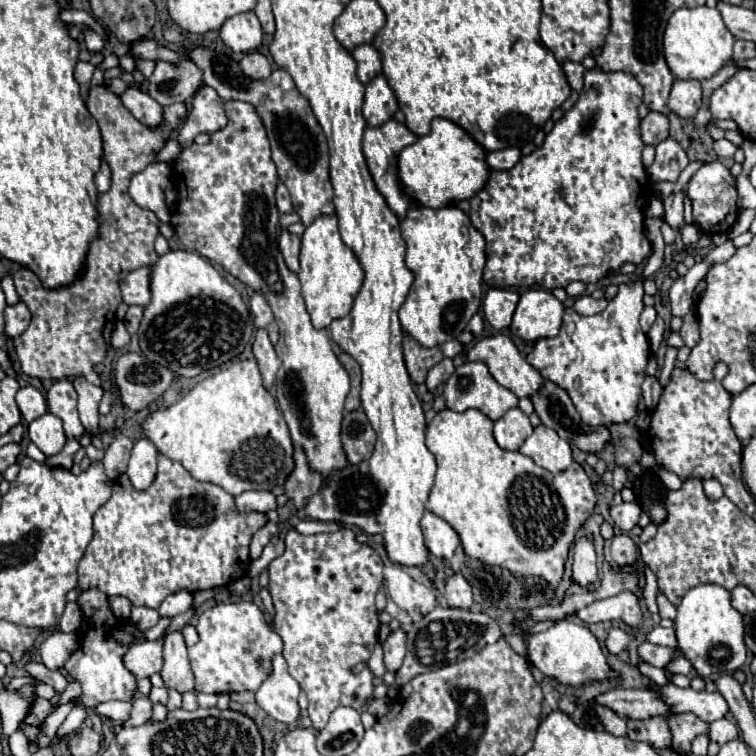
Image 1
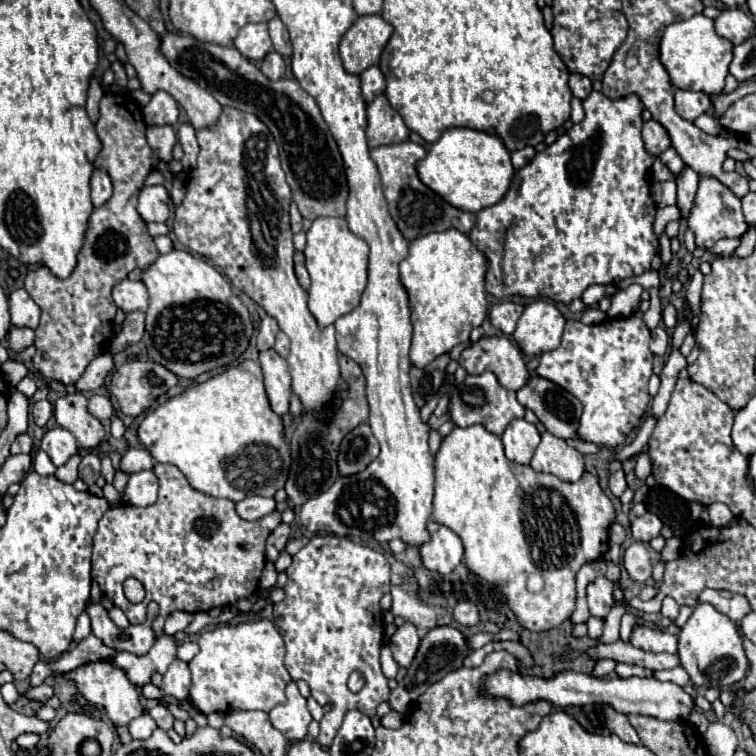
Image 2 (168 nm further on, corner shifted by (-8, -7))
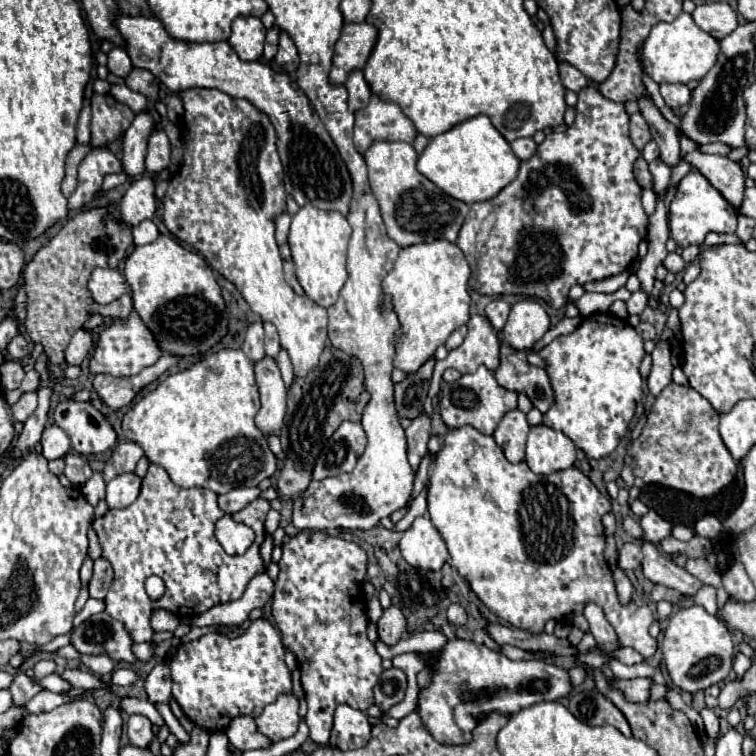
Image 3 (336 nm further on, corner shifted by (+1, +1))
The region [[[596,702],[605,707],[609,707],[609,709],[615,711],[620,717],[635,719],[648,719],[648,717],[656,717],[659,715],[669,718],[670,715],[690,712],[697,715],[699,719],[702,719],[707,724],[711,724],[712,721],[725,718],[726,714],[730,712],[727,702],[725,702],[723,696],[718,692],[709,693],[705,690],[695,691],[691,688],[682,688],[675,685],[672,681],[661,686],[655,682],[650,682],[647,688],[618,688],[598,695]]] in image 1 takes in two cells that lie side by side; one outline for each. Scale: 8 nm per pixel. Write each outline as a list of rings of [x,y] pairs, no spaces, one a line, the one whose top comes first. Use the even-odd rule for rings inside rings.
[[[672,681],[661,686],[650,682],[647,688],[659,693],[660,701],[667,705],[670,715],[690,712],[707,724],[711,724],[712,721],[725,718],[730,712],[727,702],[718,692],[709,693],[705,690],[695,691],[691,688],[682,688]]]
[[[618,688],[598,695],[596,702],[609,707],[623,718],[648,719],[659,715],[670,717],[667,705],[660,701],[659,693],[648,688]]]

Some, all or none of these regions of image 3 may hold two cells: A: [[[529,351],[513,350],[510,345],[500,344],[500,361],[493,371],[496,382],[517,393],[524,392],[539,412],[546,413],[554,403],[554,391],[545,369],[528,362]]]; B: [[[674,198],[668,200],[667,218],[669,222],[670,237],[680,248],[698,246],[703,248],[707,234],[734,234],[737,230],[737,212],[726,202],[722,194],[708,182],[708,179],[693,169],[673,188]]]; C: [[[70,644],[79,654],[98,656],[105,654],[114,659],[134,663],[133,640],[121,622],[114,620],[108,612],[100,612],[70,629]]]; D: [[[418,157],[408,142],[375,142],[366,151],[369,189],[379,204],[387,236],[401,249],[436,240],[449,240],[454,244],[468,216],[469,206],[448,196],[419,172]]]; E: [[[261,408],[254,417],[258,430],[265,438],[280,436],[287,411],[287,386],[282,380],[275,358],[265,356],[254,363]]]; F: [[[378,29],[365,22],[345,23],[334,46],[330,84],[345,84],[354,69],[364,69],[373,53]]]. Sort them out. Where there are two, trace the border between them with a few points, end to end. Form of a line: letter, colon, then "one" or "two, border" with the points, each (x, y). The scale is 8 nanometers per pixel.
A: one
B: one
C: one
D: one
E: one
F: one

